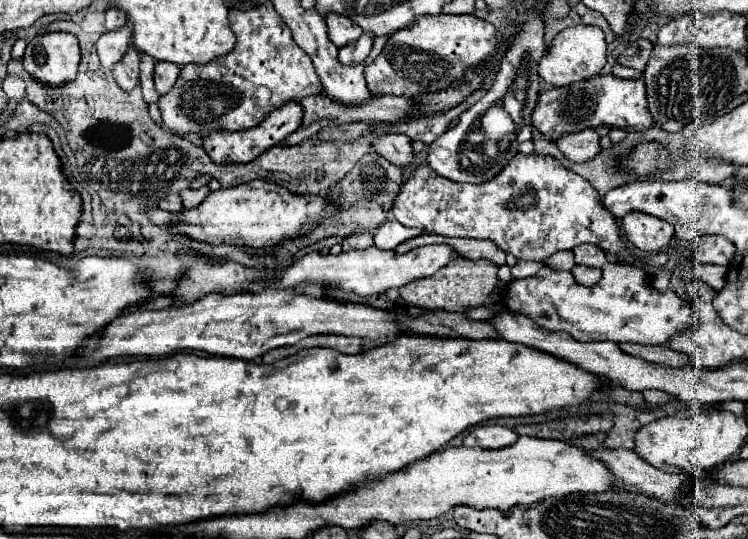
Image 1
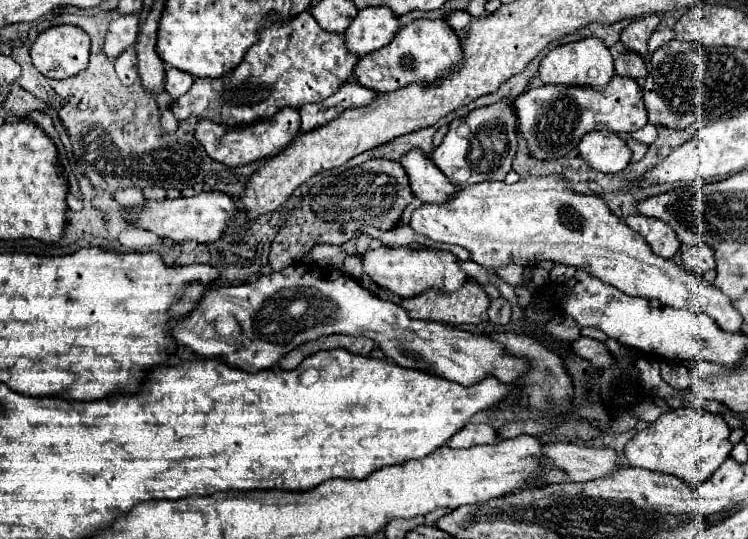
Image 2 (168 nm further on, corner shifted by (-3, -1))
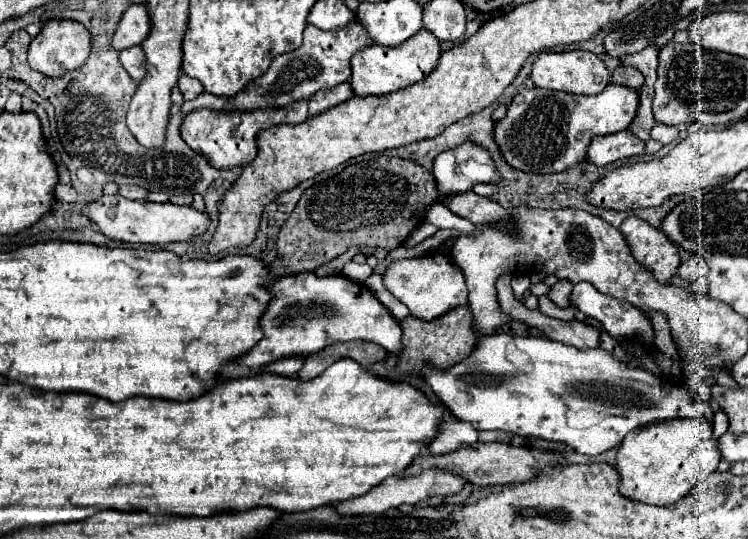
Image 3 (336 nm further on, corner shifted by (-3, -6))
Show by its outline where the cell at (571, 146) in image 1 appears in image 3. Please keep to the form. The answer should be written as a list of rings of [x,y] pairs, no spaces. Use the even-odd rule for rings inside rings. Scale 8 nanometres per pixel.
[[[630,130],[596,136],[588,146],[588,160],[596,166],[608,166],[622,158],[632,158],[644,154],[644,142],[632,136]]]

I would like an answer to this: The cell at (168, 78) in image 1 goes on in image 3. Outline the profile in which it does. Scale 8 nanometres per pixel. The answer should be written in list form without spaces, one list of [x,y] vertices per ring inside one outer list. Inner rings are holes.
[[[186,74],[180,76],[178,88],[180,88],[184,100],[194,100],[194,98],[204,90],[204,86],[202,86],[200,82],[196,82],[196,78],[190,78],[190,76],[186,76]]]

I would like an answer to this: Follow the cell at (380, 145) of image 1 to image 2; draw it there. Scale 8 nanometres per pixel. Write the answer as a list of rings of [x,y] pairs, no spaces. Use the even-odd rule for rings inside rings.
[[[418,149],[406,153],[400,163],[410,177],[410,187],[414,195],[424,203],[444,203],[448,195],[460,191],[460,187],[450,183],[450,179],[442,175],[442,171],[434,163],[430,163],[430,159]]]

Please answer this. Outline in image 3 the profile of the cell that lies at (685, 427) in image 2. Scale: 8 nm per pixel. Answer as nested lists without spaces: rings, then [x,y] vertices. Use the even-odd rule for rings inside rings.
[[[698,418],[664,420],[630,432],[620,444],[616,464],[622,476],[622,492],[640,502],[658,506],[668,506],[684,498],[696,484],[716,472],[720,448],[712,432],[712,424]]]

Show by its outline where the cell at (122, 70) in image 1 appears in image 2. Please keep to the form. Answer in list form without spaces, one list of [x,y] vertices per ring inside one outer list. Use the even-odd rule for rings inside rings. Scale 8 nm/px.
[[[134,45],[128,47],[122,55],[116,57],[116,73],[124,85],[134,85],[138,77],[138,59],[136,59],[136,49]]]

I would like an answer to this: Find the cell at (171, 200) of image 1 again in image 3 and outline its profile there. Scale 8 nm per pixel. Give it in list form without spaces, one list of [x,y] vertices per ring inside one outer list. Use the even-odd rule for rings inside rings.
[[[120,186],[120,194],[130,200],[148,200],[148,190],[142,186]]]

